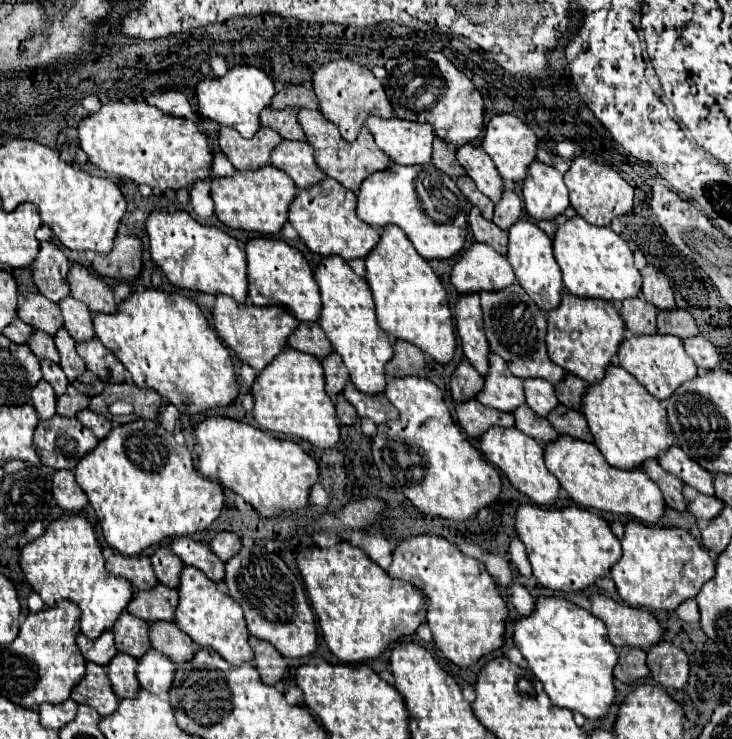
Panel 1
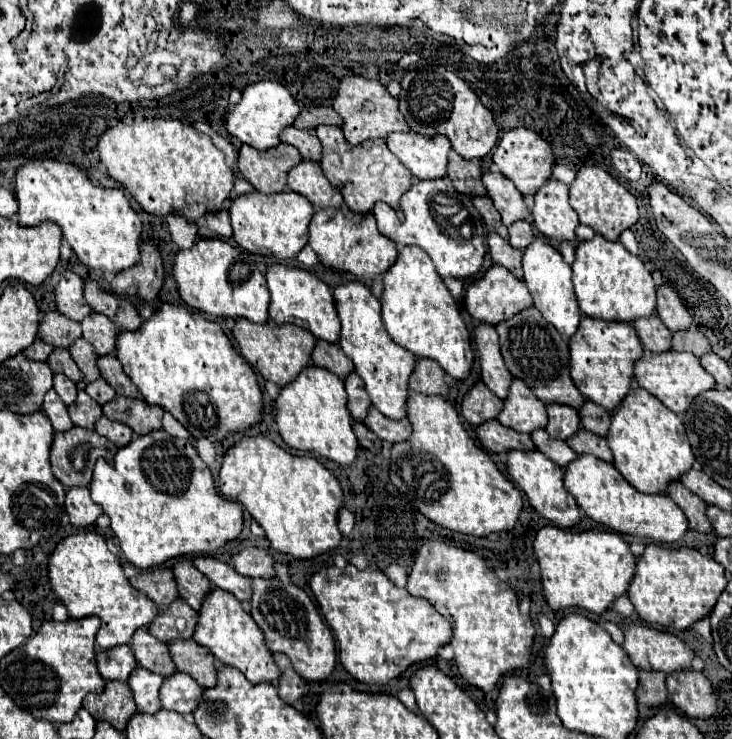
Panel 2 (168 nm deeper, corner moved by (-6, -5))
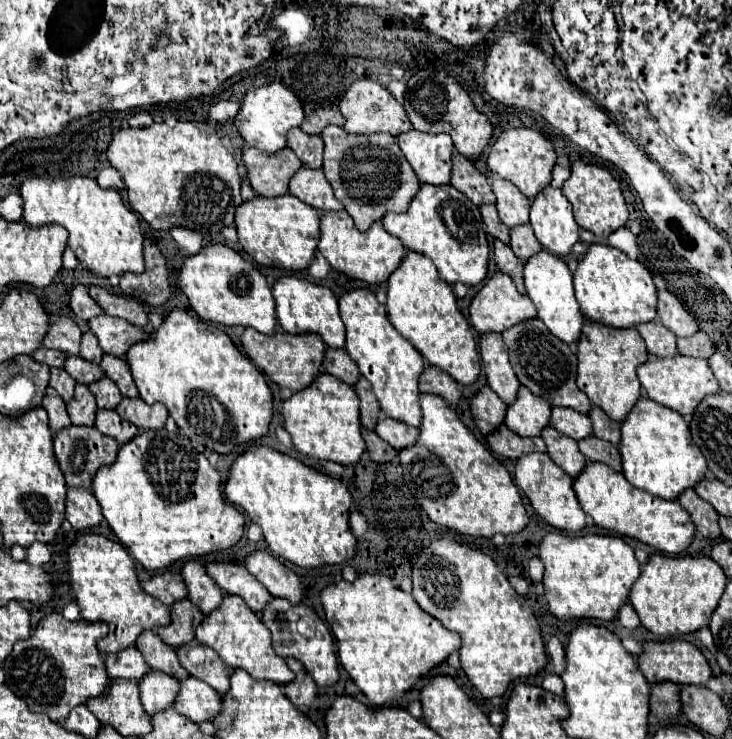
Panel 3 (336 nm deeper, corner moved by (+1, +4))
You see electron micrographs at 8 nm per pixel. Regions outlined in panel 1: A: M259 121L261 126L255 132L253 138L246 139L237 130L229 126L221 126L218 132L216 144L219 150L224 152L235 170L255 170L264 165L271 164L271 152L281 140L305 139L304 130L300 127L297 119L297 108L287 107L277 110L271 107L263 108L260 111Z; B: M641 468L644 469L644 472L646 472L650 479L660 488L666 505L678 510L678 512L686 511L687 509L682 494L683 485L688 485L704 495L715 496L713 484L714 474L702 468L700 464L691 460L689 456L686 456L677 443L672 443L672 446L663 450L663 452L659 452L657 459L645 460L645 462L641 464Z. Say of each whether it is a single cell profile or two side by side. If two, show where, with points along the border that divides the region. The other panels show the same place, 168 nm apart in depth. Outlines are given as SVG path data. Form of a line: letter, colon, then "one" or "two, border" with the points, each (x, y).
A: two, border (261, 125), (271, 127), (282, 139)
B: two, border (657, 459), (662, 467), (675, 475), (683, 484)

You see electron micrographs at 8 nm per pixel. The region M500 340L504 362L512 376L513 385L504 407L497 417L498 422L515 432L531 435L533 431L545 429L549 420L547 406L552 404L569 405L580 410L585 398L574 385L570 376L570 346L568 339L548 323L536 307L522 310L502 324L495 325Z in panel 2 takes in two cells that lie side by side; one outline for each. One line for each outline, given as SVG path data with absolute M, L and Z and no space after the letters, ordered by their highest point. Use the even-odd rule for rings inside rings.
M536 307L522 310L502 324L495 325L500 340L504 362L512 376L530 387L534 396L547 406L552 404L569 405L580 410L585 398L574 385L570 376L570 346L568 339L548 323Z
M513 379L513 385L497 420L515 432L531 435L533 431L546 428L549 413L547 405L534 396L530 387L519 379Z

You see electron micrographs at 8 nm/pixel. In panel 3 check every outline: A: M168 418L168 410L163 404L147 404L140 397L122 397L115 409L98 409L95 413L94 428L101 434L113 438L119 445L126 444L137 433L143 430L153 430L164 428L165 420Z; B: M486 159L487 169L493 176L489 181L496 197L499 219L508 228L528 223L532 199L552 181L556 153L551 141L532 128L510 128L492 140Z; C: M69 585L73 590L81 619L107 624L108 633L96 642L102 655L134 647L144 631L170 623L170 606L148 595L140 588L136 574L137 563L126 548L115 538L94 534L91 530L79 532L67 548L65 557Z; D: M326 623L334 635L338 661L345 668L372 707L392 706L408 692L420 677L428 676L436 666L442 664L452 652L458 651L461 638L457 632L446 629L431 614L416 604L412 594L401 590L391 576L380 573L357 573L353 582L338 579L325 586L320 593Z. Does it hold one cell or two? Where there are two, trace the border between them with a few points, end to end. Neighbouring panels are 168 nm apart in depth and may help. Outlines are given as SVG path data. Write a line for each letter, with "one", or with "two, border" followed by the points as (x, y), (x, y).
A: two, border (114, 411), (132, 423), (139, 431)
B: two, border (493, 176), (508, 179), (531, 200)
C: one
D: one

